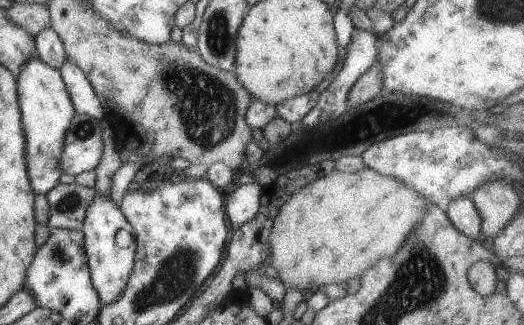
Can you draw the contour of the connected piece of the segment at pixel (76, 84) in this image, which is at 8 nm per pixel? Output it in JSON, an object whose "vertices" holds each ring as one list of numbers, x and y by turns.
{"vertices":[[65,61,59,69,69,99,76,114,87,114,95,119,105,118,102,104,99,103,85,74,73,64]]}

